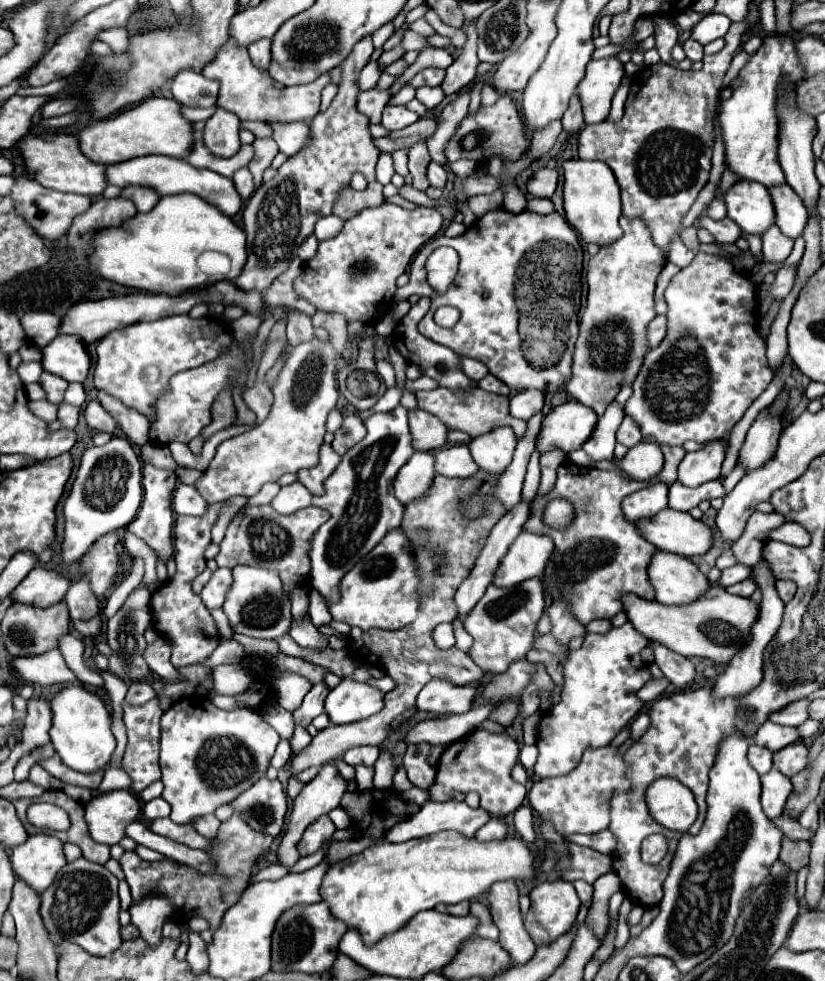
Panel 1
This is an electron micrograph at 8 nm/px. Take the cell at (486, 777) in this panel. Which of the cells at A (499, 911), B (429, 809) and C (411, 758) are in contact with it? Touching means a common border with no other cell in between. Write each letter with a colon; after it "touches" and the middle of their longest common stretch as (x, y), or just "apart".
A: apart
B: touches (440, 802)
C: touches (433, 778)

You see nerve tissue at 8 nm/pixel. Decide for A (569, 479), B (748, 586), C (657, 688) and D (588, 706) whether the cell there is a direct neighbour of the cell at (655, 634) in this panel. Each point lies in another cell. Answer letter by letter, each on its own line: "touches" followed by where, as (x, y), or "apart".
A: touches (634, 594)
B: touches (735, 594)
C: apart
D: touches (638, 631)

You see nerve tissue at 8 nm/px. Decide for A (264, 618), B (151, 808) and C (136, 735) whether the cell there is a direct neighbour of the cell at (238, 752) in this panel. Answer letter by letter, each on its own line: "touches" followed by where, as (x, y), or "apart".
A: apart
B: touches (168, 804)
C: touches (159, 746)

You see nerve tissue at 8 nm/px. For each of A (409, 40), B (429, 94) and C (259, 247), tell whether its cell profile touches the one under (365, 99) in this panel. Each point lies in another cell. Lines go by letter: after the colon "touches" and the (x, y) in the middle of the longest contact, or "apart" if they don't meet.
A: apart
B: apart
C: touches (360, 110)

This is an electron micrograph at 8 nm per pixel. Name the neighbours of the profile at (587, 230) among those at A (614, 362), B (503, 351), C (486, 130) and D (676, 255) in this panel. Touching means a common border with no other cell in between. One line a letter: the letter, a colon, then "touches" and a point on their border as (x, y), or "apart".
A: touches (621, 233)
B: touches (574, 230)
C: apart
D: apart

